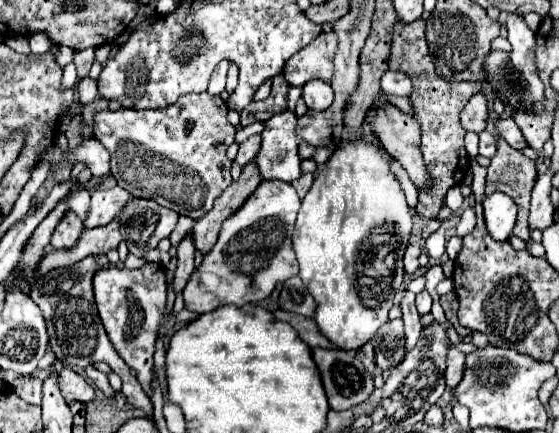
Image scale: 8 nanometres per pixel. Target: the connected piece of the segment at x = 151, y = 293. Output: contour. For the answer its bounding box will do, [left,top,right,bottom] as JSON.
[95,264,167,396]

